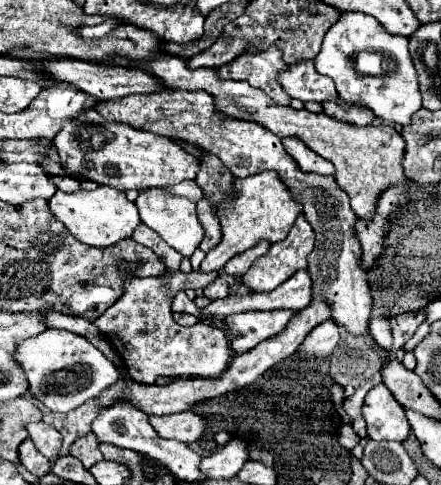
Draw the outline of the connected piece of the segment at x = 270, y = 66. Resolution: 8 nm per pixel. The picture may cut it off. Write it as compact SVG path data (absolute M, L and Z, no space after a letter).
M269 47L265 51L245 51L245 55L239 55L237 59L233 59L233 63L225 63L225 67L215 67L221 79L249 81L253 87L265 91L275 103L289 105L291 97L277 81L277 73L281 69L285 69L285 63L277 47Z

